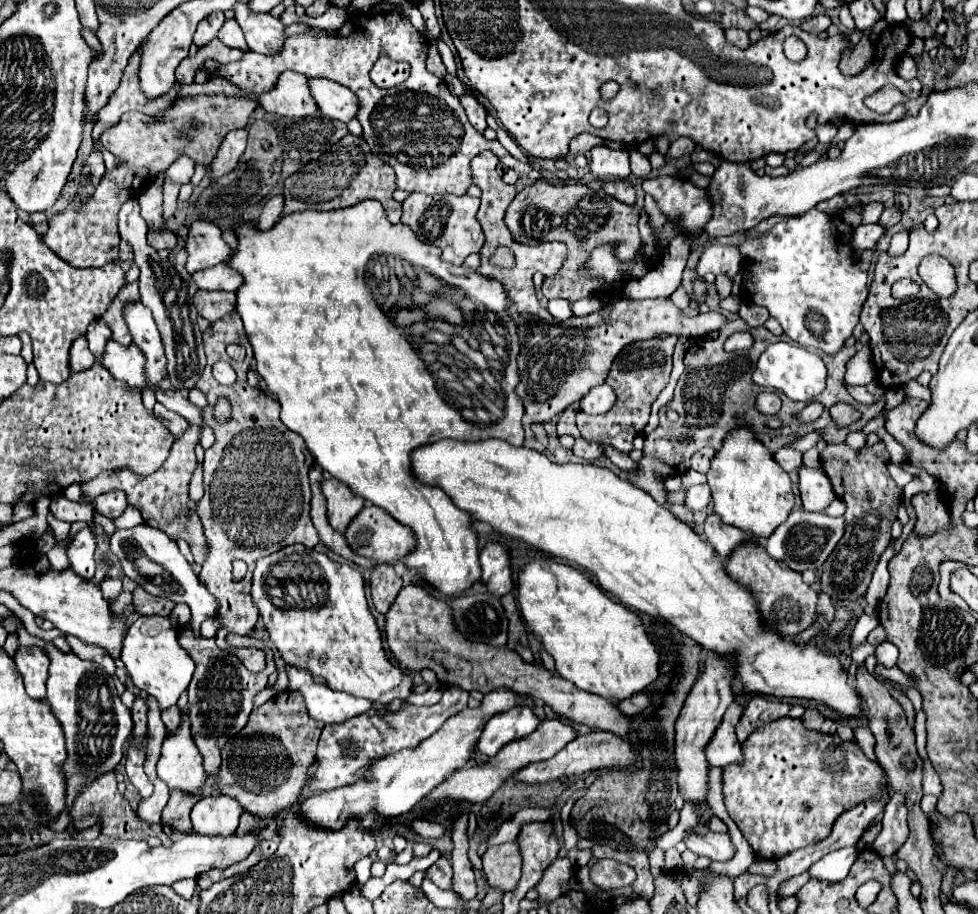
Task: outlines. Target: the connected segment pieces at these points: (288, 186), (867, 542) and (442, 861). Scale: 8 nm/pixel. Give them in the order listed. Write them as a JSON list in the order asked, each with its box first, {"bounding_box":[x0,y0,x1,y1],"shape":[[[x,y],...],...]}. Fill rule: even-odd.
[{"bounding_box":[282,135,402,223],"shape":[[[346,135],[330,151],[326,151],[320,159],[310,161],[294,175],[284,181],[284,209],[282,215],[290,215],[296,211],[334,211],[356,205],[364,199],[378,199],[388,213],[392,223],[400,221],[402,205],[394,201],[392,193],[396,191],[396,175],[394,169],[380,161],[376,155],[370,153],[370,147],[364,139]]]},{"bounding_box":[820,441,902,603],"shape":[[[878,441],[872,447],[866,445],[860,451],[850,449],[846,443],[826,445],[826,449],[820,451],[820,461],[836,497],[846,505],[842,515],[846,521],[844,537],[822,565],[822,593],[838,603],[852,603],[866,593],[878,559],[890,545],[890,527],[898,513],[902,489],[888,473],[886,465],[890,463],[890,455],[884,447],[884,441]]]},{"bounding_box":[426,857,452,889],"shape":[[[440,857],[428,871],[426,875],[432,879],[434,885],[440,889],[450,889],[452,887],[452,865],[446,857]]]}]

